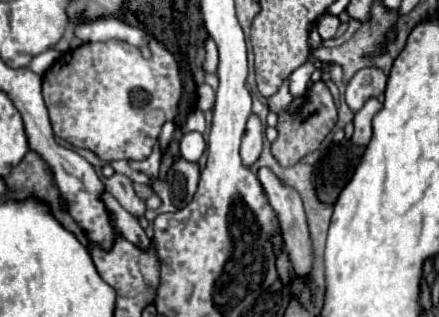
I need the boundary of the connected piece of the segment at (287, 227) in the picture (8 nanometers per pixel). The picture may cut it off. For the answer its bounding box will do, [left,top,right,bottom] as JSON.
[257,168,313,282]

